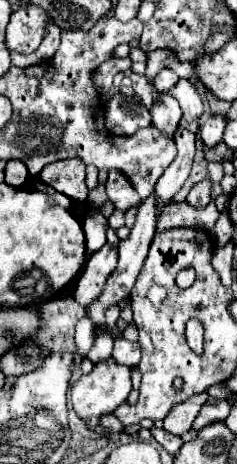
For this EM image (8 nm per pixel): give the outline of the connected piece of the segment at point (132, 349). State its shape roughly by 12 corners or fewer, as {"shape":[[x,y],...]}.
{"shape":[[114,339],[116,363],[136,367],[140,361],[138,343]]}

